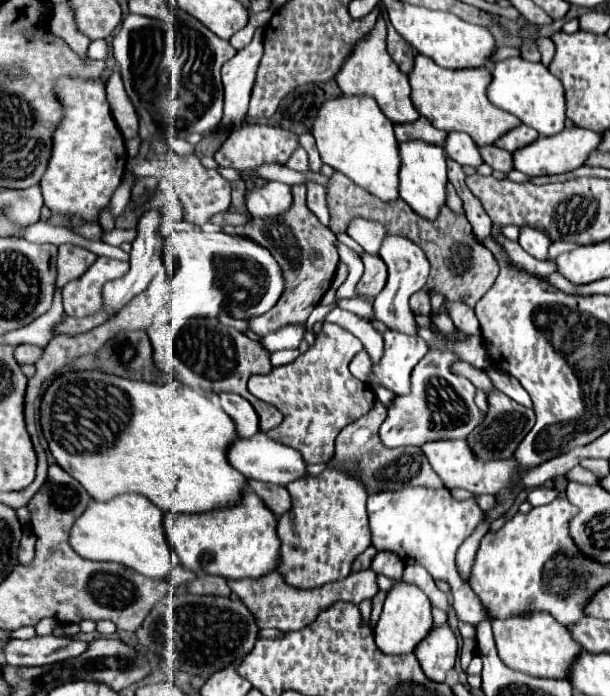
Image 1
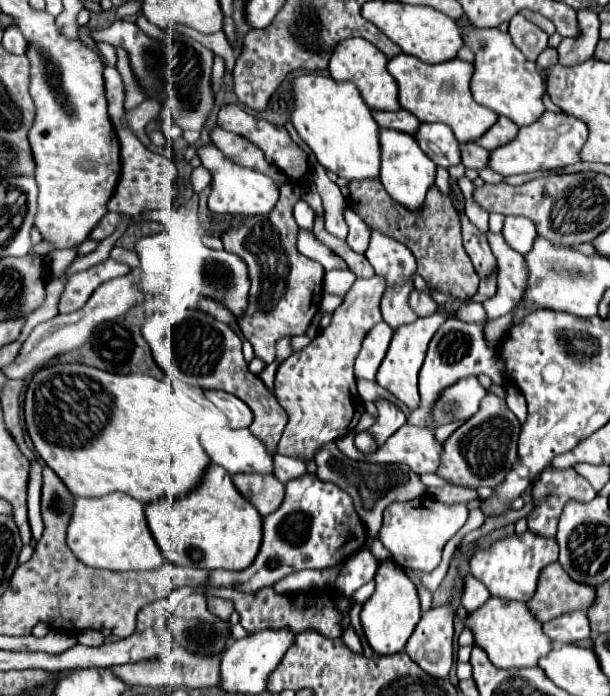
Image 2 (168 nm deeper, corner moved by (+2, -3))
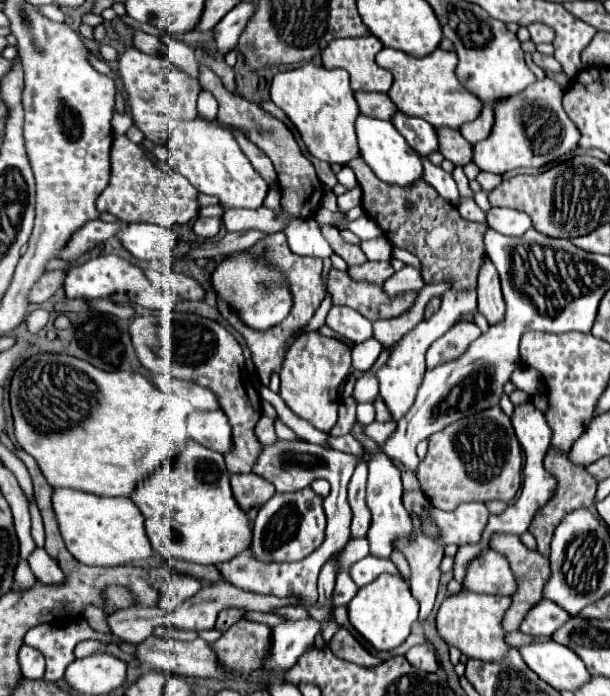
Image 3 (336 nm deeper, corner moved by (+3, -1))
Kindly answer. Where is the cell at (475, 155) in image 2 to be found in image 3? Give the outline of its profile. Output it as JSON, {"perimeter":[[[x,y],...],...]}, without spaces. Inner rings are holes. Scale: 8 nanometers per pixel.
{"perimeter":[[[437,129],[441,137],[441,155],[455,165],[467,165],[473,159],[473,145],[463,139],[463,135],[455,129]]]}

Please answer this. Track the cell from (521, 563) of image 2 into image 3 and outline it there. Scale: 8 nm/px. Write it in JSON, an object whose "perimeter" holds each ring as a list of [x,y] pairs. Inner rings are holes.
{"perimeter":[[[489,549],[469,563],[465,587],[475,593],[511,597],[517,591],[517,579],[509,567],[507,557]]]}

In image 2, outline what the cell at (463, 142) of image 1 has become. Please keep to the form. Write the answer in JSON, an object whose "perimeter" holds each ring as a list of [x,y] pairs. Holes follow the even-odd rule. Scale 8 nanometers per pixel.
{"perimeter":[[[420,123],[414,139],[422,151],[440,167],[452,167],[460,163],[460,149],[454,133],[444,123]]]}

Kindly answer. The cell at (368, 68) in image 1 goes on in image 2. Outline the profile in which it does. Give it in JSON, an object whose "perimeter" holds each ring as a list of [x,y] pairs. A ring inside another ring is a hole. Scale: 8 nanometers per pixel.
{"perimeter":[[[346,39],[346,41],[340,41],[330,57],[330,63],[328,63],[328,71],[332,75],[332,79],[338,79],[338,81],[352,81],[364,103],[370,107],[370,109],[380,109],[380,111],[396,111],[400,105],[398,105],[398,87],[394,83],[394,77],[388,75],[386,71],[386,63],[388,63],[388,57],[378,49],[374,47],[370,41],[366,39]]]}

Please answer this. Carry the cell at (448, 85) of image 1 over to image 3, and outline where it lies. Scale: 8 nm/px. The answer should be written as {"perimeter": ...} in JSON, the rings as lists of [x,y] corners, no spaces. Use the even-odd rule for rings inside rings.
{"perimeter":[[[387,47],[377,55],[377,65],[391,71],[393,87],[389,89],[389,97],[397,109],[409,117],[421,117],[435,127],[461,129],[465,123],[475,121],[483,109],[483,103],[457,81],[455,51],[435,49],[433,55],[419,59]]]}

